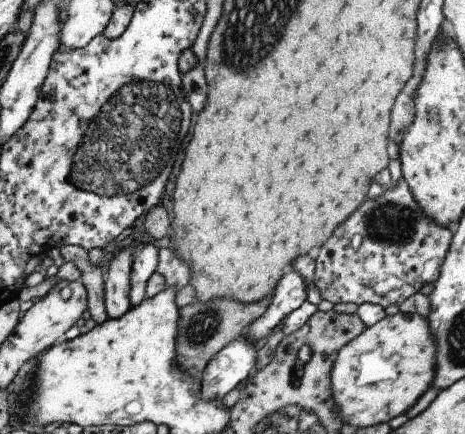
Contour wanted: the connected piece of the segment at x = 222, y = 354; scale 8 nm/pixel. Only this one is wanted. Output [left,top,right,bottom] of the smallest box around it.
[199,336,256,401]

